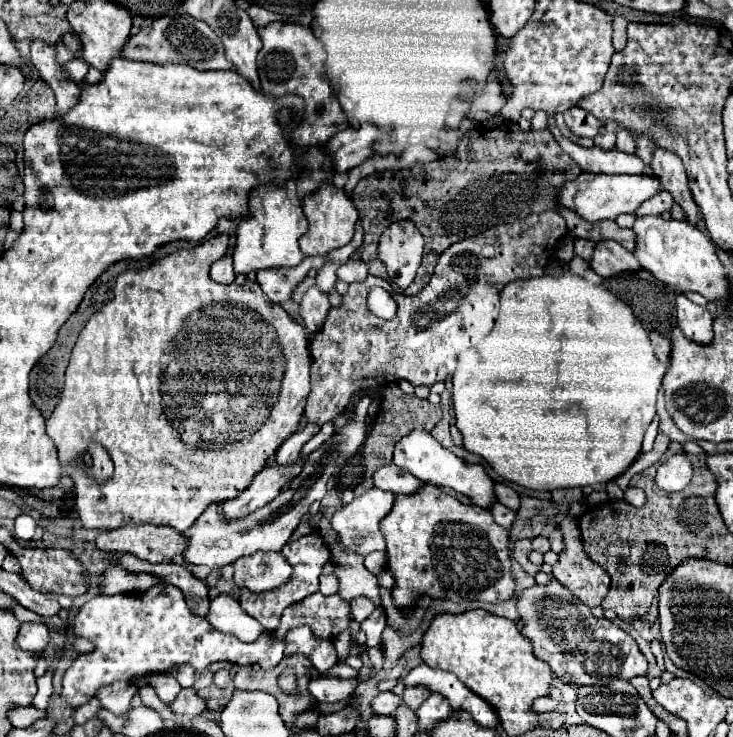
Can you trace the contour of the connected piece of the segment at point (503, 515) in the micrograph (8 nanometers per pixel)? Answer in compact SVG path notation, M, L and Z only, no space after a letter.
M496 502L492 508L488 508L490 510L490 514L494 516L494 520L500 524L500 526L504 526L504 528L508 528L510 530L510 526L512 526L512 520L514 520L514 512L510 510L510 508L506 508L504 504L500 504L500 502Z

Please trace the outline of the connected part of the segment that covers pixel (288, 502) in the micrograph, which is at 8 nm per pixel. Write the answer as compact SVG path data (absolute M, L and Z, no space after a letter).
M364 397L359 400L358 404L350 412L350 420L338 428L324 444L320 444L314 452L308 454L304 468L292 484L282 490L270 504L258 508L246 518L236 518L236 520L224 520L220 516L220 504L210 504L204 514L188 528L186 536L190 540L184 558L190 564L204 564L208 568L220 568L226 564L234 564L242 556L250 556L258 550L274 550L280 552L282 546L288 542L290 534L294 528L300 524L300 520L308 514L310 504L316 500L322 500L326 496L326 482L332 476L336 468L338 458L352 458L358 454L362 448L366 436L368 436L368 418L369 408L372 404L372 398Z

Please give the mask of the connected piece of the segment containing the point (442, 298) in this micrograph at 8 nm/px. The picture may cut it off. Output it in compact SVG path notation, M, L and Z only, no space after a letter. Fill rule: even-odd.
M558 212L532 214L526 220L494 226L484 230L478 236L452 244L448 250L438 254L438 264L434 268L430 282L416 296L396 294L392 292L390 282L376 276L368 276L364 282L350 284L348 292L344 294L342 306L332 308L328 312L324 328L312 338L312 344L310 344L312 390L304 406L304 420L314 422L318 426L330 422L334 416L346 410L354 392L376 386L380 384L380 380L396 382L404 378L412 382L414 386L416 384L432 386L434 382L442 382L448 376L452 376L458 364L458 354L476 346L492 330L492 324L496 322L496 316L498 316L498 306L500 306L498 294L502 292L502 288L512 280L542 276L554 244L558 244L566 234L568 234L566 222ZM372 286L382 286L394 296L398 304L398 314L394 320L390 322L380 320L366 308L366 296Z

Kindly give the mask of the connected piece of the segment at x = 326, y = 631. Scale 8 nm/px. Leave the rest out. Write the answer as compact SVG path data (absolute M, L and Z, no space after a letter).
M316 592L292 606L288 606L282 614L282 622L280 622L280 628L274 632L276 638L284 638L286 632L290 628L296 628L296 626L310 626L314 630L314 634L318 638L326 638L326 640L334 640L350 622L350 602L346 602L340 594L332 594L332 596L324 596L322 592Z

